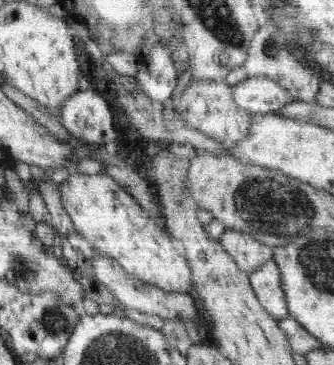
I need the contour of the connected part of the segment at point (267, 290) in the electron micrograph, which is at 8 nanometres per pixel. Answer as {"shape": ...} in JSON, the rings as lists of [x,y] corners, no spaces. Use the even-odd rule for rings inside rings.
{"shape":[[[273,259],[248,274],[248,278],[264,311],[276,320],[289,316],[285,294],[280,286],[279,266]]]}

